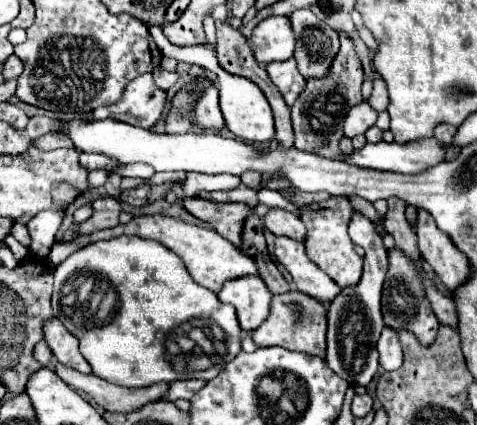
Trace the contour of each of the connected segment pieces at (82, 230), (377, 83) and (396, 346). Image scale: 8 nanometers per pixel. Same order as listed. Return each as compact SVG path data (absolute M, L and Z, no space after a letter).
M98 198L94 200L94 214L86 222L80 224L78 234L92 234L96 230L114 228L118 224L118 216L122 212L122 204L116 198Z
M376 78L374 80L374 90L370 94L370 98L366 100L376 112L384 112L386 106L388 106L388 88L386 88L386 82L382 78Z
M392 328L382 330L382 336L378 340L378 352L380 352L380 366L384 370L398 370L402 366L400 340Z

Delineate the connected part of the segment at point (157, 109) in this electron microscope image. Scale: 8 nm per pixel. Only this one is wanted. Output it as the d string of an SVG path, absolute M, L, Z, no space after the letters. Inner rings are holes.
M144 74L128 82L120 102L104 108L96 108L90 120L112 118L140 128L154 128L166 106L166 90L160 90L152 74Z

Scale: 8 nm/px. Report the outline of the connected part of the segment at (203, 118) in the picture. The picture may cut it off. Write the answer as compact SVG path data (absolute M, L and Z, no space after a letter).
M208 86L202 94L202 98L196 104L196 118L202 128L214 128L222 130L224 128L224 118L218 106L218 90L216 86Z

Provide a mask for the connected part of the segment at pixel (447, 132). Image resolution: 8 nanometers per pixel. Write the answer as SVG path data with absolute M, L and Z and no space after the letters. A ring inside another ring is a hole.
M440 124L440 126L436 126L436 130L434 130L434 138L440 142L440 144L452 144L452 138L456 136L456 128L454 126L450 126L450 124Z

